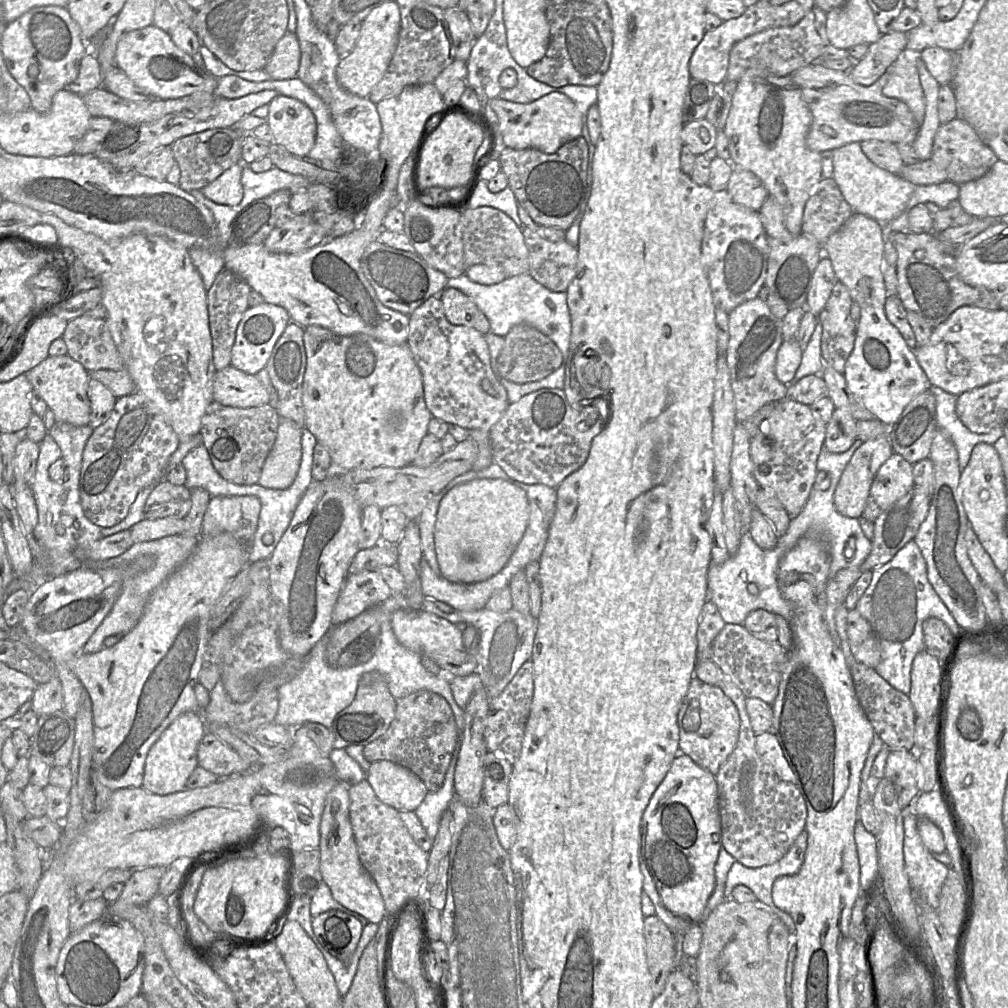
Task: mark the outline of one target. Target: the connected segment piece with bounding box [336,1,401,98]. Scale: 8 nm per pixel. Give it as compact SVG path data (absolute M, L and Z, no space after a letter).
M396 1L385 2L374 8L361 22L356 44L347 56L341 56L336 68L339 84L359 97L366 98L383 78L398 43L400 31L400 10Z

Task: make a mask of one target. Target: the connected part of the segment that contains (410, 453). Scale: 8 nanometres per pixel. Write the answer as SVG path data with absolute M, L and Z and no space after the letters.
M320 326L304 328L306 370L302 403L307 428L329 452L334 471L401 468L414 460L432 418L424 400L423 378L407 342L388 345L366 334L341 336Z

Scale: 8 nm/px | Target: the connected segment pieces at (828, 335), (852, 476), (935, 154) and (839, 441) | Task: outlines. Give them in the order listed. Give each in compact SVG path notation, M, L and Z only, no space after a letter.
M836 279L826 306L818 316L823 332L821 339L821 354L825 366L830 366L837 372L844 374L846 361L854 348L856 323L850 316L853 300L847 287Z
M887 436L867 440L854 452L834 492L834 505L841 515L861 518L874 477L893 453Z
M960 117L939 126L934 138L931 159L946 173L949 181L959 186L981 178L998 160L995 153L981 141L974 129Z
M835 409L826 424L826 436L823 447L831 453L846 452L857 439L857 420L846 409Z

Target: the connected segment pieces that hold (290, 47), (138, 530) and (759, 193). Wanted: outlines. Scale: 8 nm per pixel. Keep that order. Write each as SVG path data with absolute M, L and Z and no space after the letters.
M286 32L278 41L264 70L271 80L286 80L297 76L301 51L295 32Z
M161 518L156 520L144 519L129 530L134 543L157 540L167 536L181 535L186 532L185 519Z
M736 167L733 168L726 190L735 203L756 212L769 196L762 181L754 173Z

